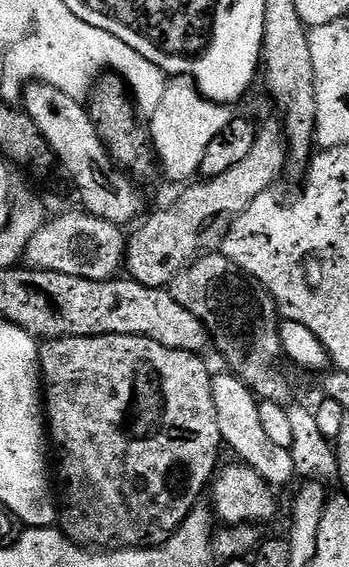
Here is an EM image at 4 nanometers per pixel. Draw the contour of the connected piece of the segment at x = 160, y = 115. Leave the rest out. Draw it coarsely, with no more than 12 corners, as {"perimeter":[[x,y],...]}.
{"perimeter":[[182,77],[150,115],[159,169],[172,182],[200,173],[231,124]]}

